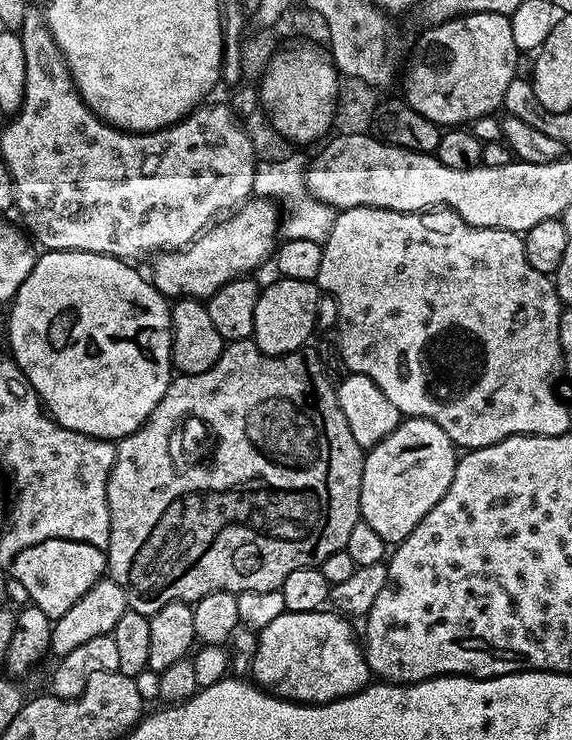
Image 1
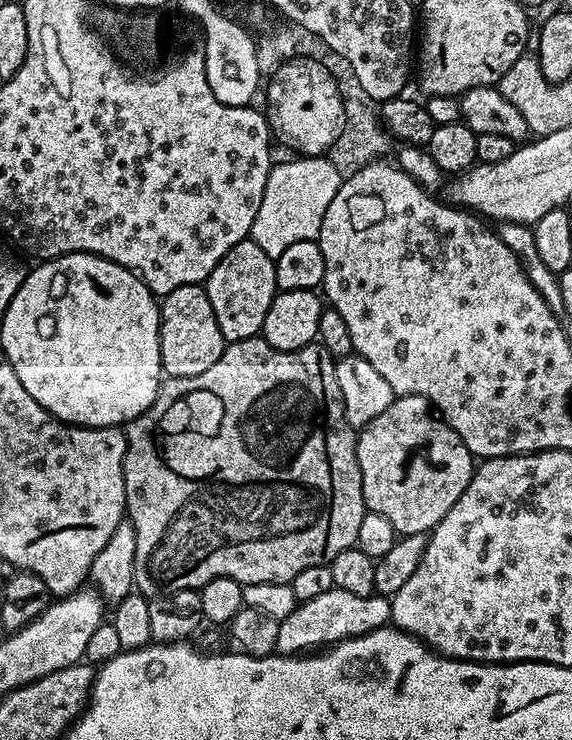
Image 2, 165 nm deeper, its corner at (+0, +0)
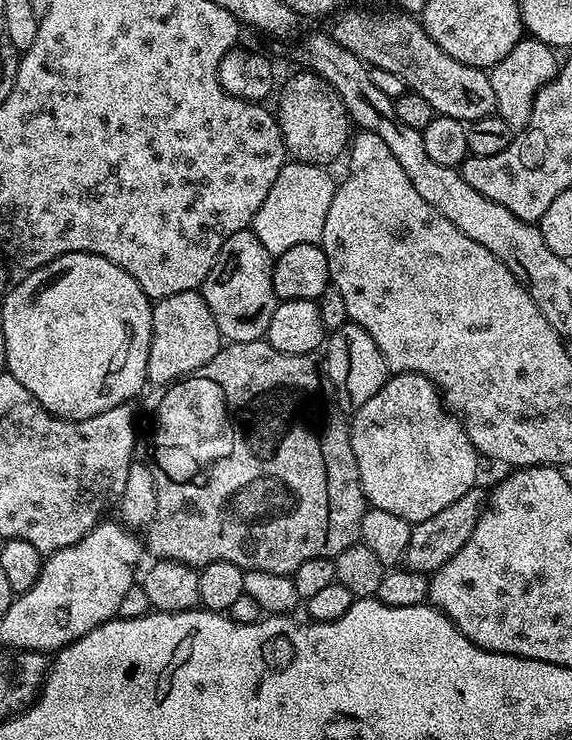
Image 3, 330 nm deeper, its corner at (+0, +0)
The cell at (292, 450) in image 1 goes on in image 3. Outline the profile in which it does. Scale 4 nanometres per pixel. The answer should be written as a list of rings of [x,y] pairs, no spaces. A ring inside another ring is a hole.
[[[267,339],[237,344],[228,342],[220,347],[214,358],[210,358],[210,362],[206,362],[206,366],[194,370],[190,376],[175,380],[159,393],[158,399],[162,401],[162,406],[154,406],[154,420],[162,420],[166,426],[166,422],[172,418],[172,444],[186,446],[186,452],[194,456],[196,464],[176,466],[172,470],[176,480],[170,480],[170,484],[164,482],[162,496],[158,496],[158,514],[146,529],[146,548],[149,553],[153,552],[153,557],[177,560],[197,570],[210,562],[234,562],[234,566],[245,572],[266,570],[266,574],[291,576],[298,570],[298,566],[302,566],[302,562],[310,562],[310,558],[334,558],[359,541],[366,501],[352,449],[350,424],[336,403],[336,394],[332,391],[321,361],[319,364],[316,359],[315,355],[282,354],[282,350],[274,350]]]

